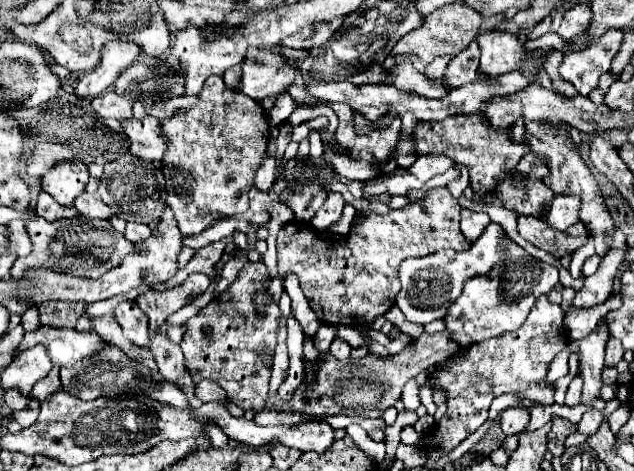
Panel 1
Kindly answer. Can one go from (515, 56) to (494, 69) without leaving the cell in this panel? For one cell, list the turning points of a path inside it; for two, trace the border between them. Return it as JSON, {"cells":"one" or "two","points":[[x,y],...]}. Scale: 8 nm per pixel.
{"cells":"one","points":[[499,60]]}

